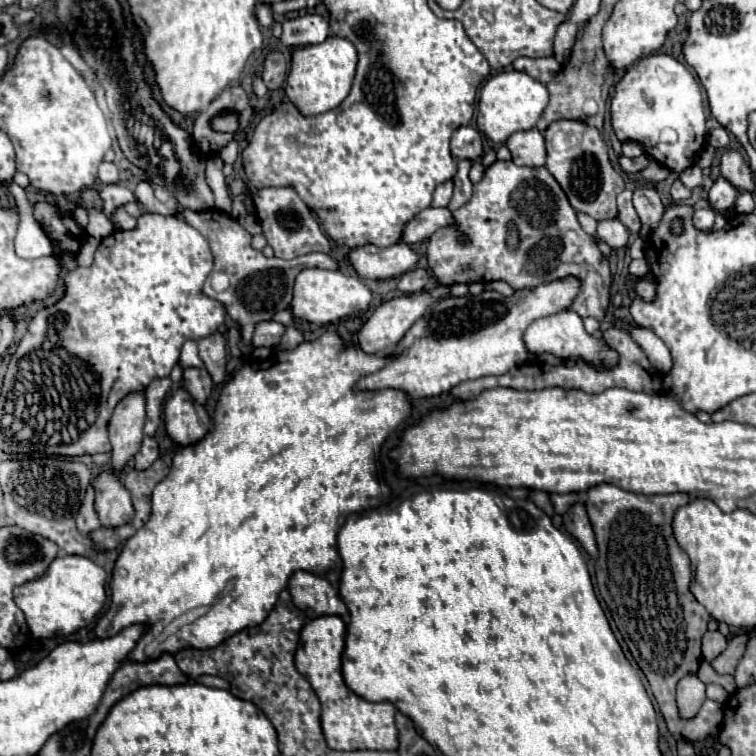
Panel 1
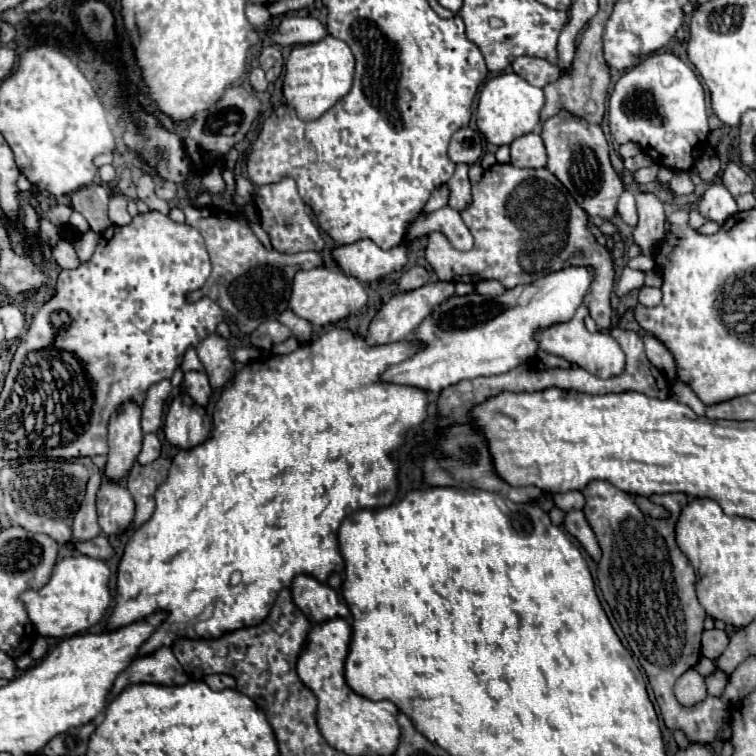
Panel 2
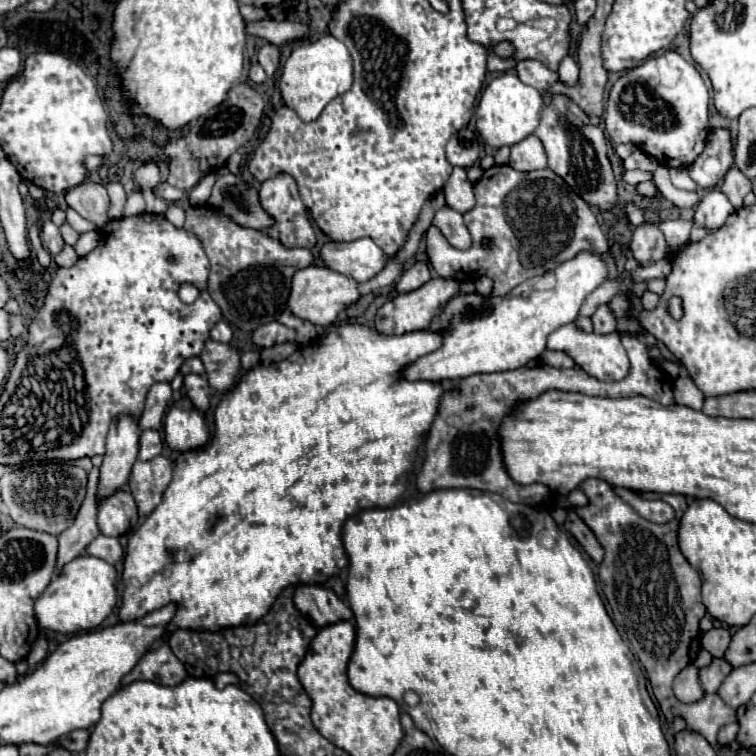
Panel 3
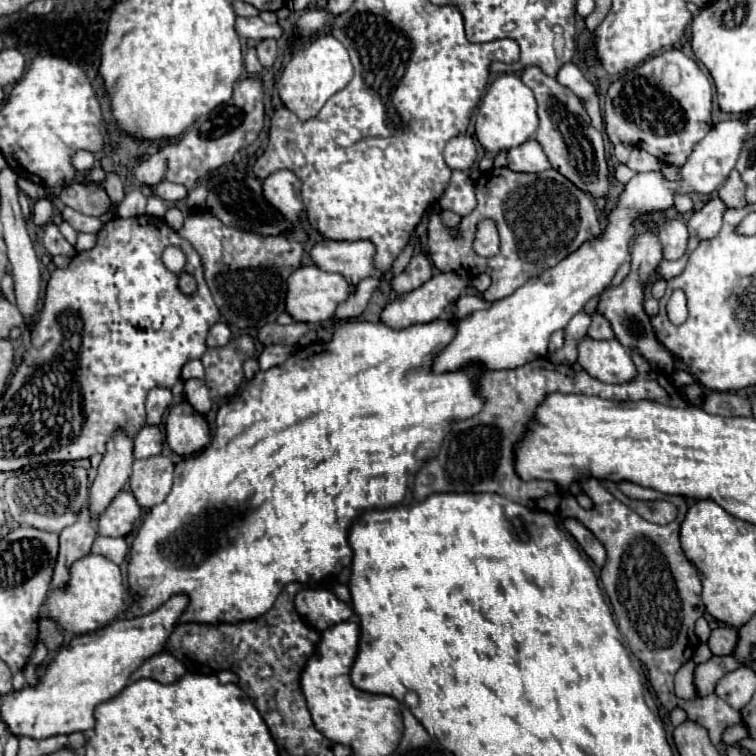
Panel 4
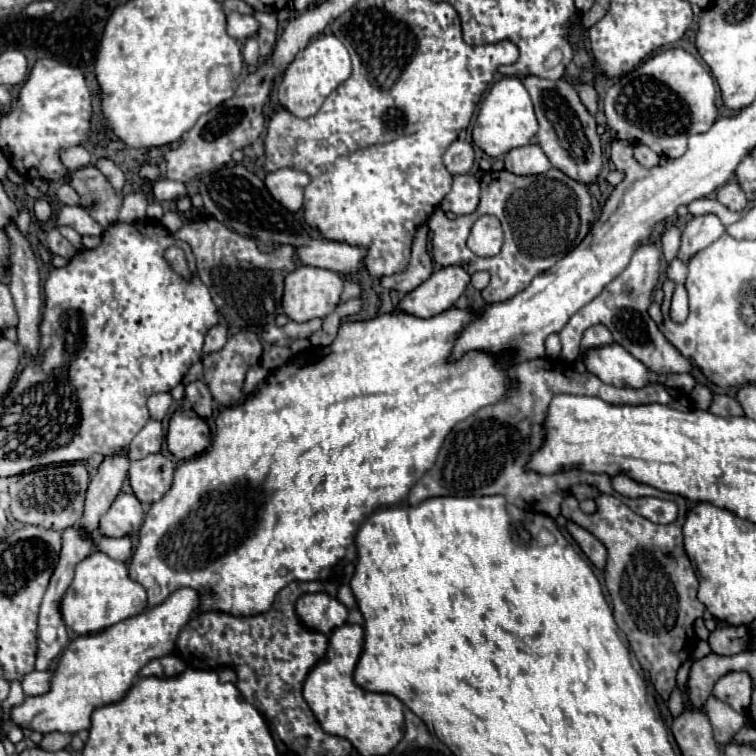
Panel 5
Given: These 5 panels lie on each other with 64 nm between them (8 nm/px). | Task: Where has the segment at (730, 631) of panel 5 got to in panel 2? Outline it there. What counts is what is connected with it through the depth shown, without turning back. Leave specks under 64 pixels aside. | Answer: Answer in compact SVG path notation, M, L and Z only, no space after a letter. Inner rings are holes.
M706 630L702 634L702 654L710 660L716 660L728 646L728 634L724 630Z

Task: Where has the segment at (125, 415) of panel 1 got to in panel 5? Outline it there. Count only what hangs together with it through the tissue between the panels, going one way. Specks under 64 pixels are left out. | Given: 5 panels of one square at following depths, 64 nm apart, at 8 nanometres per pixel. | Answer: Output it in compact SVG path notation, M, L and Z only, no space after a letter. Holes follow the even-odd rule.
M124 454L104 458L104 462L98 468L98 474L90 480L90 486L86 490L84 512L78 522L78 528L84 528L84 532L94 532L98 528L102 514L108 512L110 504L118 496L128 468L130 460Z

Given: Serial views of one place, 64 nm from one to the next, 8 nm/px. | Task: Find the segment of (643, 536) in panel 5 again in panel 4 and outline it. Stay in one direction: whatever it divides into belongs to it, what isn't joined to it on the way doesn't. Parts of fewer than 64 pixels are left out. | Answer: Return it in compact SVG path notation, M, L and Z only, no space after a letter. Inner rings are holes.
M588 478L580 482L584 492L592 498L594 508L584 510L578 506L576 498L572 494L564 494L560 502L560 514L572 516L580 520L606 548L608 558L602 568L602 584L610 598L610 604L614 608L616 624L624 638L628 640L628 646L632 654L646 664L648 668L648 680L652 688L656 690L662 706L670 712L674 706L682 706L690 720L702 724L708 732L714 744L722 742L722 734L728 726L740 724L742 716L738 710L730 708L724 700L720 700L716 694L710 694L706 698L694 698L688 700L688 704L674 696L674 674L676 670L694 656L700 640L694 634L694 622L704 614L704 604L700 600L700 578L696 568L688 562L680 548L680 524L686 514L686 500L682 496L664 496L652 488L642 488L638 484L632 484L632 494L642 494L646 498L666 498L668 502L676 504L678 518L666 526L652 524L638 514L634 514L626 504L616 500L610 492L606 492L596 478Z

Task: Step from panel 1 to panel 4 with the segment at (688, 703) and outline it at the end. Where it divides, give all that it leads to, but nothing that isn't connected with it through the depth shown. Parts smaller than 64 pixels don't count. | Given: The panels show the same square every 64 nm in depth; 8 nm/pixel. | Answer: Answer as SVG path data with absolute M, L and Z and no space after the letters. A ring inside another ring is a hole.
M690 660L688 664L684 664L684 666L678 670L678 674L676 674L676 696L678 696L678 698L684 698L684 700L696 698L694 668L696 668L696 664Z

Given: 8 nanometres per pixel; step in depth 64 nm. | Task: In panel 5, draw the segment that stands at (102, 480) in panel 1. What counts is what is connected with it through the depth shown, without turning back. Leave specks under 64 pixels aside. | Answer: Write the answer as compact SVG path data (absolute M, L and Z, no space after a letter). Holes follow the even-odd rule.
M118 494L110 510L100 520L100 534L110 538L120 536L134 536L144 520L142 504L136 500L134 494Z

